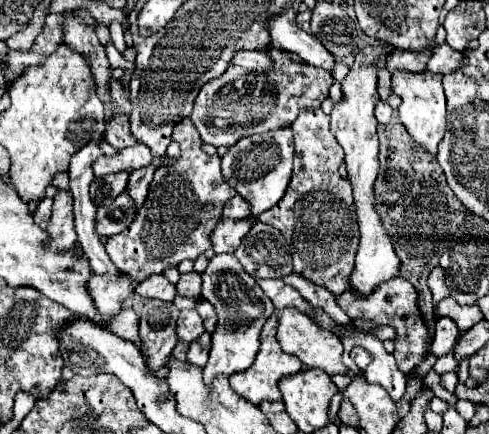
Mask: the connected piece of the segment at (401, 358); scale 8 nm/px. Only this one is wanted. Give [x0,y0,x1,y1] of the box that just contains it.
[336,278,430,374]

